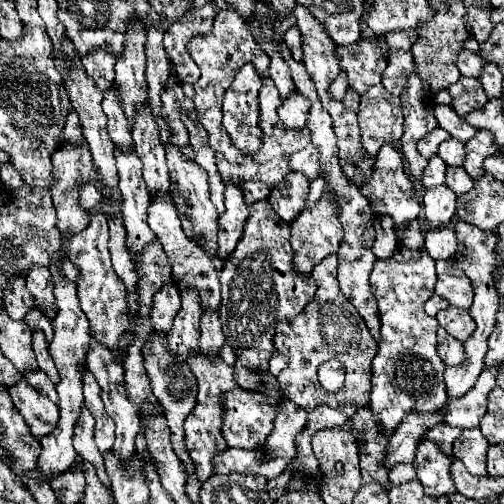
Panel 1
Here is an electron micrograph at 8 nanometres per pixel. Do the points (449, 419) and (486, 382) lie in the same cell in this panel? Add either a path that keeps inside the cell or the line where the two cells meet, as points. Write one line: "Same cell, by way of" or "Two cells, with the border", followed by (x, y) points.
Same cell, by way of (467, 417)

